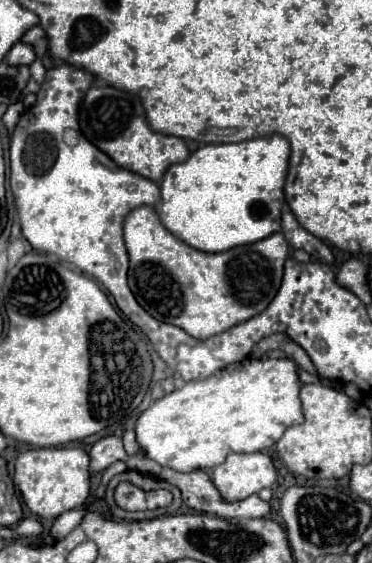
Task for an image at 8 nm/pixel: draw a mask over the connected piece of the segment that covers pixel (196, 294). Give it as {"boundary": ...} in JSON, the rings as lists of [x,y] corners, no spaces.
{"boundary":[[[149,205],[137,207],[127,215],[125,247],[129,253],[129,287],[139,305],[155,319],[177,325],[195,339],[209,339],[261,313],[277,295],[283,277],[283,263],[289,253],[289,245],[281,233],[273,233],[251,245],[233,247],[225,253],[205,253],[193,249],[169,233]]]}

